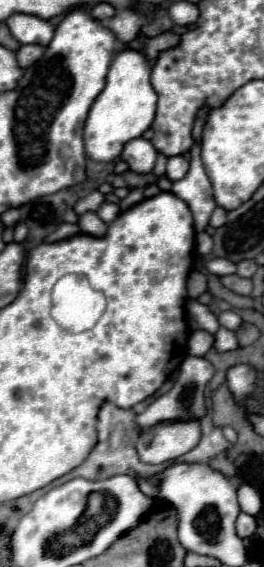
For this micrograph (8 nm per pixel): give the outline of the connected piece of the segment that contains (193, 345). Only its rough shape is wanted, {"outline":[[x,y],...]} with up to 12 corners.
{"outline":[[194,331],[188,341],[190,355],[206,355],[212,335]]}

